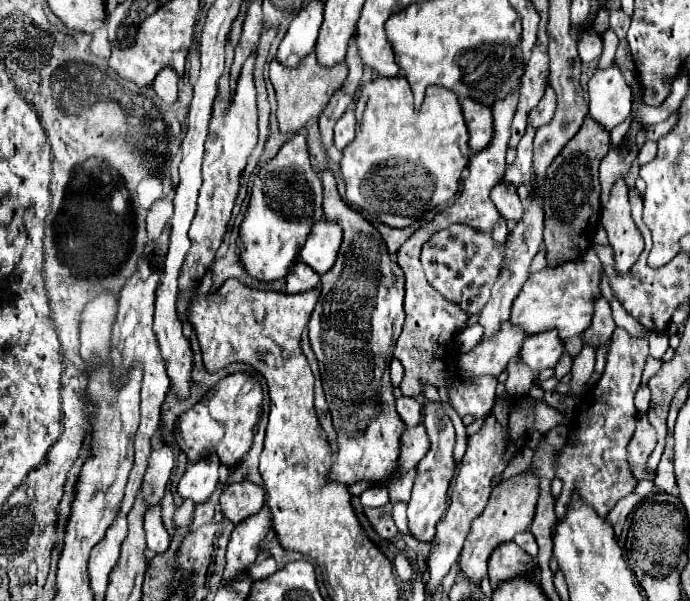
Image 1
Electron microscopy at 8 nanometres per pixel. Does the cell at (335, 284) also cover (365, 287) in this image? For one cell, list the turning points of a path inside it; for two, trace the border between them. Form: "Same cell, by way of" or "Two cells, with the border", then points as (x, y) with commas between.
Same cell, by way of (350, 282)

